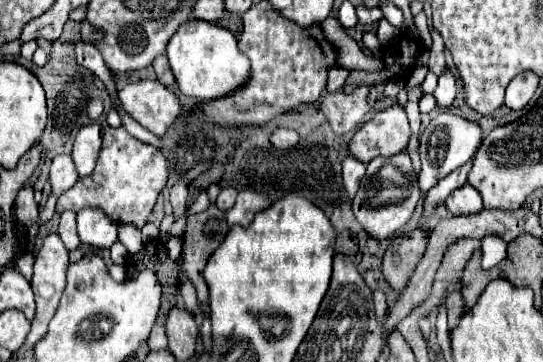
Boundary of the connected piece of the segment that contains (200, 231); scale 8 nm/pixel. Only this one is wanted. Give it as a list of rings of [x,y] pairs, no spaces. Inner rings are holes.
[[[210,205],[208,211],[198,215],[188,215],[188,227],[184,233],[184,249],[186,249],[186,273],[196,287],[200,303],[208,301],[208,287],[202,277],[208,257],[220,245],[220,241],[228,233],[228,223],[224,211],[216,205]]]

